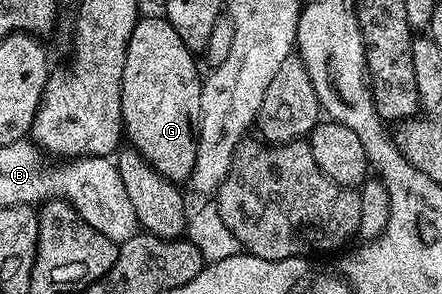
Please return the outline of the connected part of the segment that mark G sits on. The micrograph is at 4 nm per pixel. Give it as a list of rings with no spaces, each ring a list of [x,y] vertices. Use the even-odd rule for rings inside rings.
[[[164,17],[138,18],[127,45],[121,82],[121,121],[123,135],[163,177],[184,184],[195,163],[199,129],[199,97],[203,82],[197,72],[194,52],[179,41],[179,33]]]

